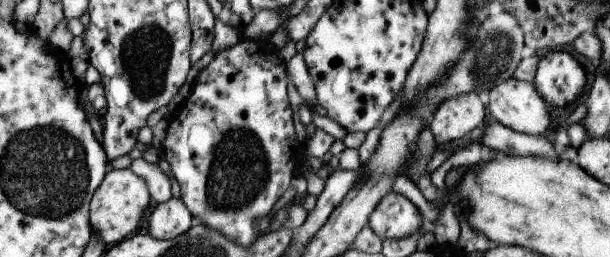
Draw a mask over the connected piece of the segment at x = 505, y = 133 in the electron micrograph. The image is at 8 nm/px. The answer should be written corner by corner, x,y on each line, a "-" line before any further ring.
493,118
486,120
480,143
494,149
494,151
502,152
506,156
536,155
536,157
550,159
550,161
558,161
559,159
554,150
552,139
547,140
540,136
534,137
514,131

